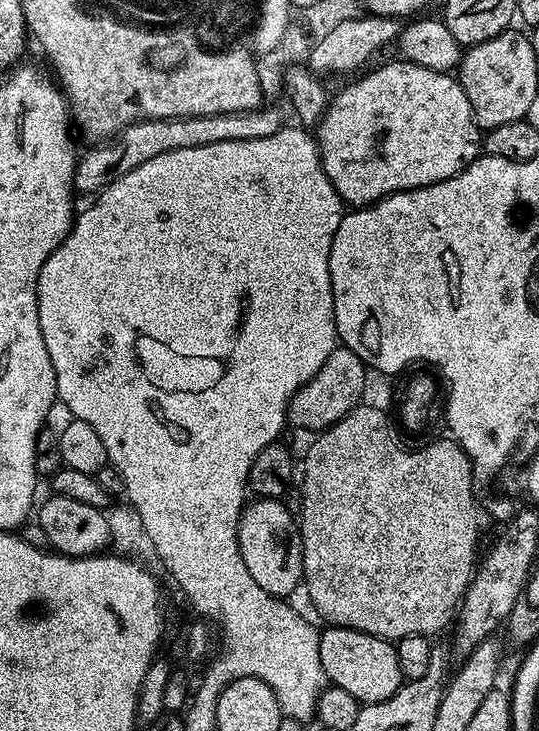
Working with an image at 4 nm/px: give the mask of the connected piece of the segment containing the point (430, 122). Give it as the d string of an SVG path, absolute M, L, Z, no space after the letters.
M399 63L384 64L373 72L365 71L356 78L361 80L346 85L337 96L335 93L328 101L324 117L314 129L326 178L330 178L345 205L367 206L394 192L414 190L454 178L454 174L481 155L482 132L459 79L447 72L426 70L426 66Z

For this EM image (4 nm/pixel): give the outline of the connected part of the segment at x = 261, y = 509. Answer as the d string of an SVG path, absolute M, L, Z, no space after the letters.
M256 498L245 503L237 522L236 537L246 570L250 570L254 582L271 596L291 597L291 592L301 587L304 579L302 546L297 517L280 498Z

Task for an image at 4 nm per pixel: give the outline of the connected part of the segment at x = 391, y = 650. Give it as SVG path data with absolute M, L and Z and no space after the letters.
M328 626L325 629L320 632L318 658L331 687L346 690L346 694L365 705L386 702L386 698L390 698L405 683L398 666L396 645L391 639L371 636L368 632L359 632L353 628Z

